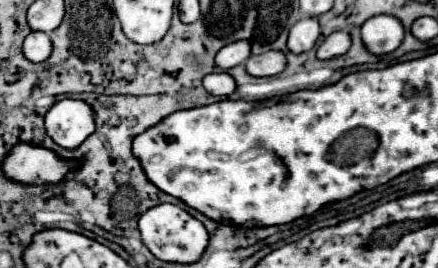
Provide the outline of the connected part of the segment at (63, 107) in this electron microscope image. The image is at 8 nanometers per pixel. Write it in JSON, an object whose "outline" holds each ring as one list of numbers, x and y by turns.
{"outline":[[60,100,46,114,46,134,62,148,76,150,92,132,92,108,82,100]]}

